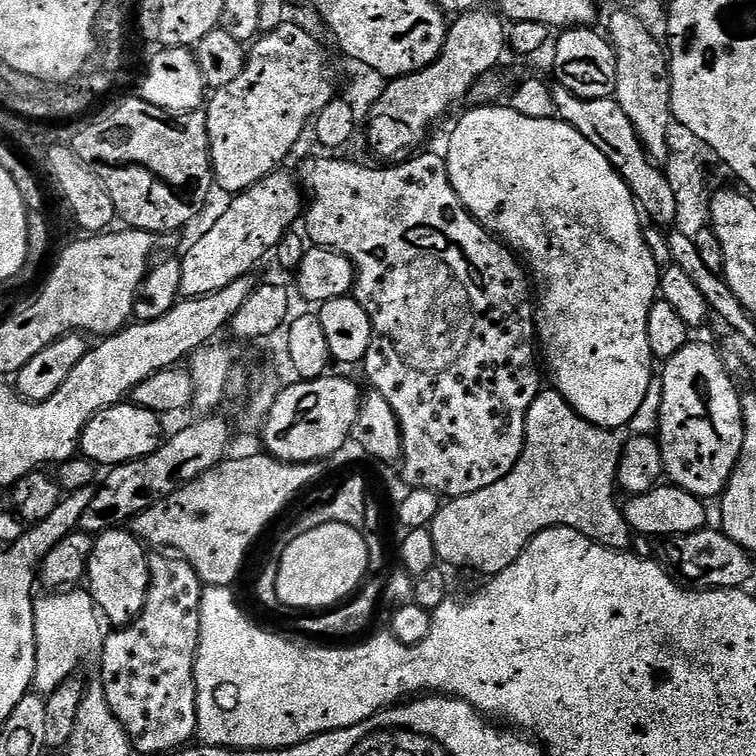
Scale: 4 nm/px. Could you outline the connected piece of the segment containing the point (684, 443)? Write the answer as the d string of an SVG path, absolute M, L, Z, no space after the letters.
M689 342L682 346L682 350L678 350L678 354L674 354L674 358L663 361L662 368L664 376L659 377L662 406L658 439L662 450L664 475L675 487L690 494L701 498L719 497L739 462L743 446L741 393L736 392L736 384L728 377L728 368L712 344Z

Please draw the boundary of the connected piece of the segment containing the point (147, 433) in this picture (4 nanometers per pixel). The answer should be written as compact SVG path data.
M131 402L112 404L109 408L103 408L90 422L86 422L83 432L80 434L79 451L83 459L91 460L97 466L103 466L111 470L118 464L134 462L154 454L160 449L164 428L160 425L161 417L157 413L146 410L142 406Z

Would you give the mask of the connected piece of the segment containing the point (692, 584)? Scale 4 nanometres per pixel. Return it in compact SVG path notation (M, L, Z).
M705 526L691 532L690 534L678 534L677 536L665 536L659 541L660 544L654 553L657 564L662 566L662 570L676 584L689 590L707 590L709 588L744 588L752 580L752 561L754 556L737 542L727 537L719 527Z

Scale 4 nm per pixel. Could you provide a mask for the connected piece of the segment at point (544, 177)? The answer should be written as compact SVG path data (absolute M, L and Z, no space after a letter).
M472 106L469 112L456 124L452 137L448 140L448 173L450 182L458 194L460 201L469 214L480 223L485 230L499 238L513 253L519 254L526 261L531 275L534 277L534 288L538 293L538 303L535 305L536 335L538 348L542 353L546 372L552 375L555 391L562 394L575 412L582 418L586 418L599 428L609 430L627 429L632 423L638 406L642 406L642 398L646 398L646 390L650 390L650 382L654 379L652 364L654 357L650 350L650 342L646 342L646 318L650 314L650 306L656 299L660 290L661 268L654 262L650 247L646 246L646 238L643 237L645 225L642 221L642 212L638 207L632 192L626 186L626 182L610 166L606 154L594 146L594 142L586 142L574 126L559 118L543 120L542 118L526 118L518 114L511 106Z

